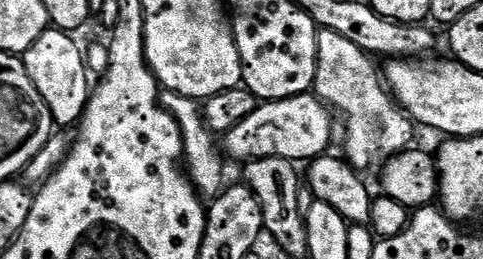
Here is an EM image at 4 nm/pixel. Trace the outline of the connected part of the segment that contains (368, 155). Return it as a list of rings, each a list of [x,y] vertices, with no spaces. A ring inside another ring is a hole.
[[[318,29],[317,43],[319,56],[313,90],[326,106],[336,111],[339,118],[341,113],[345,121],[343,154],[349,165],[358,172],[365,172],[368,166],[376,167],[382,160],[410,149],[414,145],[415,123],[397,105],[383,77],[382,67],[376,66],[373,63],[376,61],[359,48],[359,44],[351,44],[351,40],[339,36],[339,32]]]

